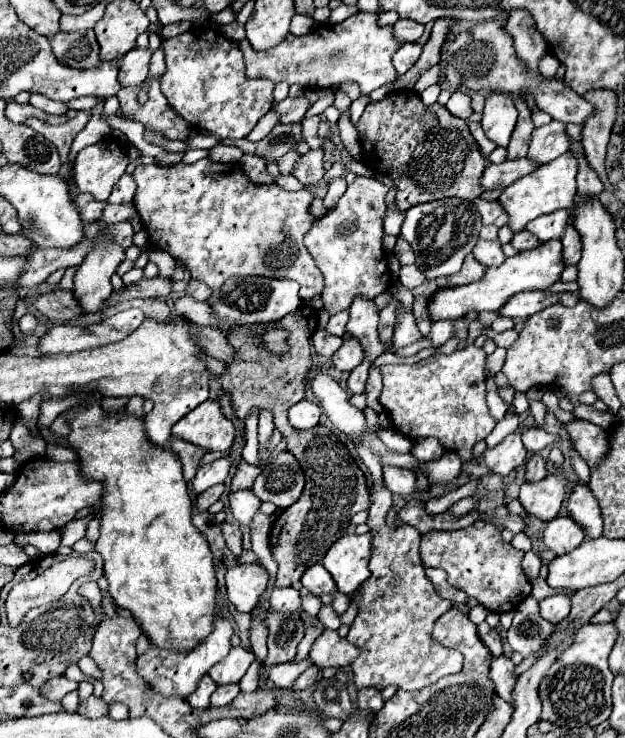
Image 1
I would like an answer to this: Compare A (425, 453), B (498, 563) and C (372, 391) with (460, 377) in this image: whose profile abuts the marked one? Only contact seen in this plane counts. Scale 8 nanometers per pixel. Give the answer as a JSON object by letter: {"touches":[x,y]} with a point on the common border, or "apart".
{"A":{"touches":[433,438]},"B":"apart","C":{"touches":[382,389]}}

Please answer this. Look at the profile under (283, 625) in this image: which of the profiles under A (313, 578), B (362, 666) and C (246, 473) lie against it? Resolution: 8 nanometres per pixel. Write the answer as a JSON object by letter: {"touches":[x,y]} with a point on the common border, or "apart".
{"A":"apart","B":"apart","C":"apart"}

